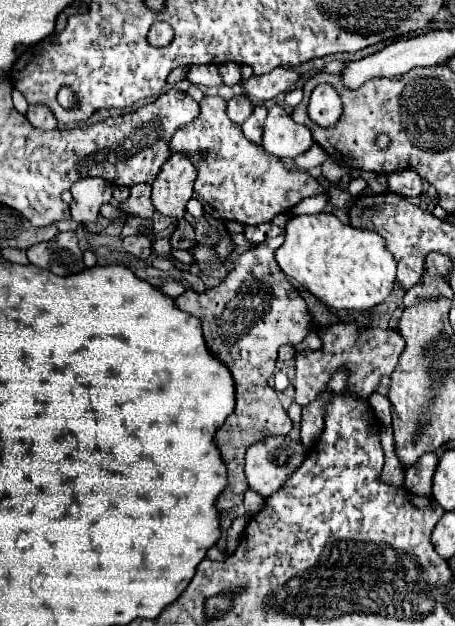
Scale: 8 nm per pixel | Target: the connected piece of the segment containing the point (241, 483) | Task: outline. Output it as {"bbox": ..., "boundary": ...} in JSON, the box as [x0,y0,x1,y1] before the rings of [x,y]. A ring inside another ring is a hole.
{"bbox":[175,236,311,512],"boundary":[[[283,236],[269,238],[257,248],[241,254],[235,260],[235,268],[227,278],[205,292],[195,292],[191,286],[175,298],[179,310],[193,314],[201,320],[203,338],[209,352],[221,360],[235,382],[235,410],[225,424],[215,432],[215,444],[227,466],[227,486],[219,494],[215,508],[219,512],[231,510],[243,502],[243,494],[249,488],[243,474],[245,450],[267,436],[287,436],[291,420],[281,406],[277,392],[269,388],[267,380],[275,372],[277,350],[281,344],[301,344],[311,332],[309,310],[301,294],[287,282],[279,264],[275,262],[275,250],[283,242]]]}

